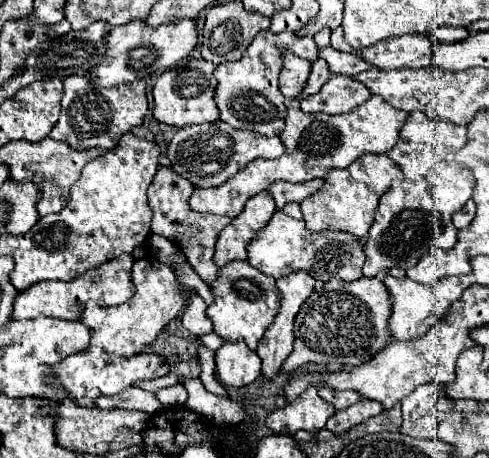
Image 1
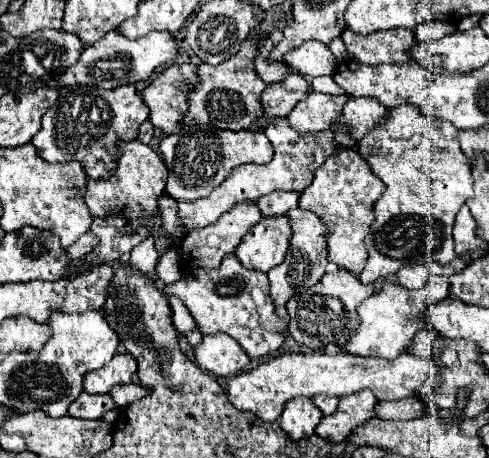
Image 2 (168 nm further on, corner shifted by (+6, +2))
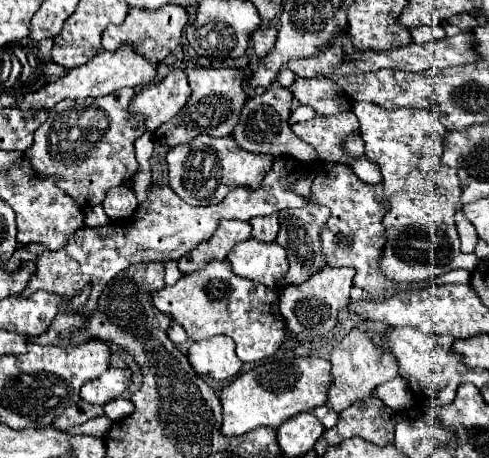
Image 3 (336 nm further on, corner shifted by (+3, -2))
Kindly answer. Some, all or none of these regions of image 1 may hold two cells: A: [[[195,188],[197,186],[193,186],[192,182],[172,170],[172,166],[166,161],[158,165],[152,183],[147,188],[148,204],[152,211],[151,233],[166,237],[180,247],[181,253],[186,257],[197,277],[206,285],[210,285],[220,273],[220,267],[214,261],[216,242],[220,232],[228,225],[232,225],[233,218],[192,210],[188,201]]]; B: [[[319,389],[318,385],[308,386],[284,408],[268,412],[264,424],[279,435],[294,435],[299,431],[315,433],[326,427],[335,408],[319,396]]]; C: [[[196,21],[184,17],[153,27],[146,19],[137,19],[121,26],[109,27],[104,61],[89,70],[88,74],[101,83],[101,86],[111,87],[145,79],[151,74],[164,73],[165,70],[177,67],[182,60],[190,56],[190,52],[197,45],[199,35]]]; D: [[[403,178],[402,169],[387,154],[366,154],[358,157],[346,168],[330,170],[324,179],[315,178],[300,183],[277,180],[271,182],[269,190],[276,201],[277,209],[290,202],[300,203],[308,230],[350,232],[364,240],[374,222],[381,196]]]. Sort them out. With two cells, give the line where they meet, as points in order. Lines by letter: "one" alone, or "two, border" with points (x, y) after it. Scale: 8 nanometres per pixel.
A: one
B: one
C: one
D: two, border (324, 179), (323, 185), (300, 203)

